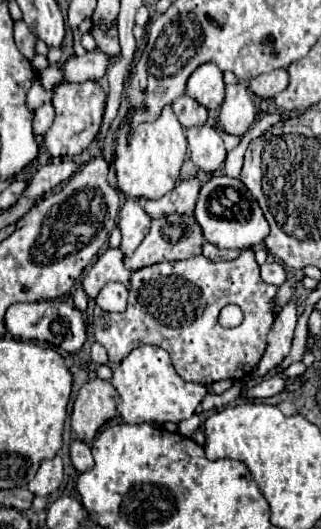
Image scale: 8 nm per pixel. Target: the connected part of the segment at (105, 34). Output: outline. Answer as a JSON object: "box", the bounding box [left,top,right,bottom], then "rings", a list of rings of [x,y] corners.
{"box":[91,23,121,57],"rings":[[[117,23],[109,25],[105,31],[97,25],[91,27],[91,35],[95,37],[99,49],[103,53],[107,53],[109,57],[119,57],[121,55],[121,47],[119,47],[119,35],[117,35]]]}

